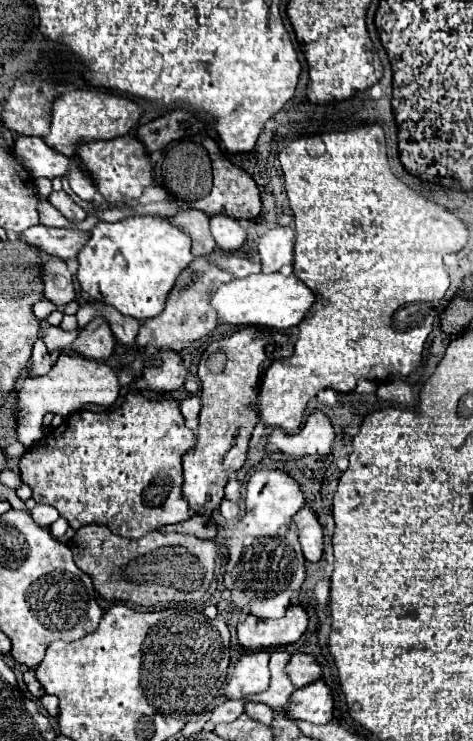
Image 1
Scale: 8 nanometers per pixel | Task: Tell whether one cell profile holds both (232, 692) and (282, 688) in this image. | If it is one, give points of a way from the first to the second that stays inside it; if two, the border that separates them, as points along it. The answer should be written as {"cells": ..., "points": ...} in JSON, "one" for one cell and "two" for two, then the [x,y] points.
{"cells":"two","points":[[249,700],[249,698],[252,697],[252,695],[255,695],[259,692],[264,692],[268,688],[268,685],[270,684],[269,664],[271,650]]}

